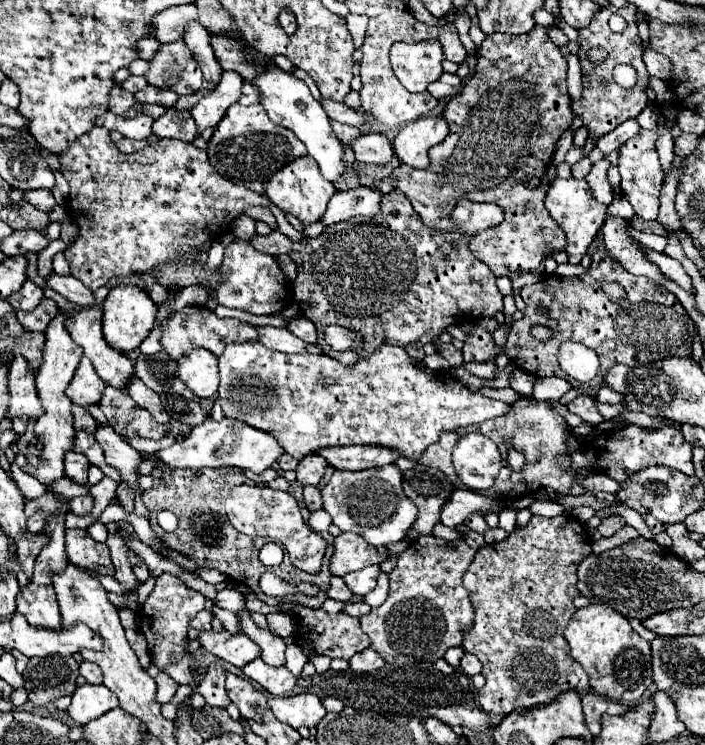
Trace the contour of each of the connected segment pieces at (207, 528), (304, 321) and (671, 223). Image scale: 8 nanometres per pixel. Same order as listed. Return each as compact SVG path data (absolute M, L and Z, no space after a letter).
M154 468L152 478L154 478L154 484L152 484L150 490L146 490L146 494L142 494L142 502L150 510L150 516L156 516L160 510L170 510L178 516L178 520L180 520L178 530L158 534L162 540L166 540L166 544L172 550L178 550L180 554L186 554L186 558L194 558L194 562L198 566L220 570L222 574L226 574L236 584L246 584L268 606L278 604L280 598L270 598L260 590L258 580L266 570L272 570L274 574L278 574L282 580L286 580L292 586L308 582L308 584L318 586L320 592L326 592L328 580L332 576L330 570L328 570L328 558L332 556L332 542L330 542L330 548L326 550L326 558L324 558L322 570L318 574L306 574L306 572L298 570L296 566L290 566L290 558L286 549L283 549L285 555L278 568L266 568L260 562L258 552L260 552L260 547L269 542L269 539L261 537L260 541L260 538L250 538L246 534L240 534L228 522L226 512L222 510L222 502L226 500L226 494L234 486L250 482L244 476L242 470L238 470L238 468L234 468L234 470L230 470L230 468L218 468L218 470L204 468L204 470L170 470L170 474L164 474L160 468Z
M294 318L292 322L290 322L290 326L288 326L288 330L294 334L294 336L298 336L298 338L302 338L304 342L308 342L308 344L314 344L316 340L318 340L318 334L316 334L316 326L314 326L314 322L310 322L308 318Z
M670 166L670 172L664 180L662 192L660 192L660 214L658 214L658 222L668 228L668 230L678 230L684 232L684 226L678 218L678 212L674 210L674 196L676 196L676 186L678 186L678 178L680 178L680 168L678 166Z

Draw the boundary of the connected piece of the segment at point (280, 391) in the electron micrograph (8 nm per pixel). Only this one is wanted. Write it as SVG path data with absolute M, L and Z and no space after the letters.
M244 342L226 346L220 356L220 388L218 398L224 416L238 418L260 430L274 434L280 446L296 460L310 452L330 446L380 444L400 450L408 460L418 460L426 446L438 442L442 432L456 432L460 426L478 424L510 410L500 400L490 400L480 392L470 392L454 376L432 372L422 362L410 358L404 348L384 344L370 358L360 358L354 366L344 366L330 356L314 354L282 354L260 342Z

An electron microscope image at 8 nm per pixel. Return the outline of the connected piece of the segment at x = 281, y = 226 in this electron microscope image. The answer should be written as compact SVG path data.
M273 203L268 208L276 218L278 229L283 234L287 235L292 241L300 242L303 240L304 236L292 226L290 226L290 224L285 219L284 212L282 210L280 210Z

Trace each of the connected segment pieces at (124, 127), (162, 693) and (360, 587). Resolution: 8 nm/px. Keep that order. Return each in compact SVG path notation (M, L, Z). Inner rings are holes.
M112 112L102 114L100 118L96 118L98 126L104 126L108 130L118 130L122 136L132 138L132 140L146 140L148 136L152 136L152 124L154 118L146 116L146 114L138 114L134 118L124 118L124 116L116 116Z
M150 666L148 668L148 674L156 680L156 686L158 686L158 692L156 692L156 700L160 704L166 704L174 698L176 690L178 690L178 682L174 682L174 678L166 676L162 670L158 670L156 666Z
M374 564L344 576L344 582L352 590L352 594L356 596L356 600L362 600L368 592L372 592L376 588L378 572L380 572L380 566Z

